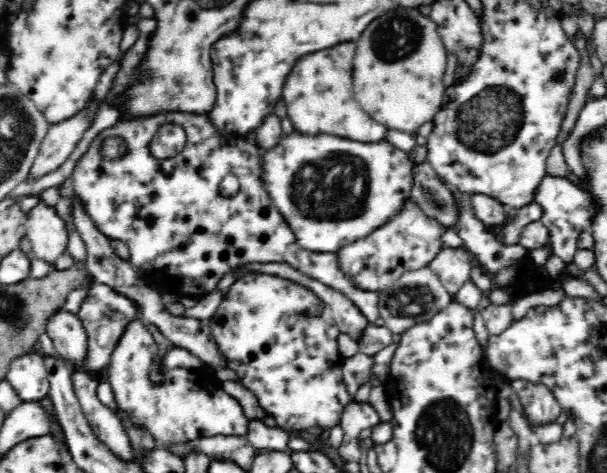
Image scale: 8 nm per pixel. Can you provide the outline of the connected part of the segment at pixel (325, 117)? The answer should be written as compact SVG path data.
M342 43L342 47L330 47L330 51L318 51L306 55L302 63L296 63L294 71L288 75L282 98L286 100L287 117L292 121L295 133L306 137L328 134L352 141L384 140L386 127L370 119L362 107L354 101L352 93L352 59L354 43Z

